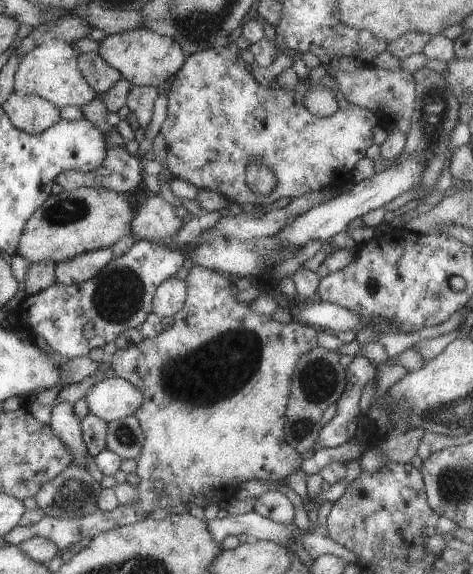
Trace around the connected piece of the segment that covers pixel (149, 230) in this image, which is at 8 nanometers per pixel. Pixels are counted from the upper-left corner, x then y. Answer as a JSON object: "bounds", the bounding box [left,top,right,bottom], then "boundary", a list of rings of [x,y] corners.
{"bounds":[131,194,184,241],"boundary":[[[160,194],[148,196],[134,213],[131,233],[135,239],[161,241],[166,236],[175,238],[184,224],[176,215],[176,204],[170,204]]]}

